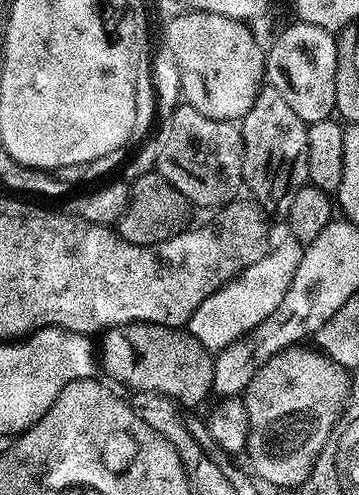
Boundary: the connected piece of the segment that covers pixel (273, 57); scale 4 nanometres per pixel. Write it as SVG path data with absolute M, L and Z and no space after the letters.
M299 20L293 21L293 26L282 31L280 35L269 45L264 59L264 76L267 85L278 88L282 96L294 108L294 113L306 123L311 124L318 120L326 120L333 117L336 109L334 100L334 72L338 68L338 41L337 35L326 28L318 28L318 24L310 24Z

